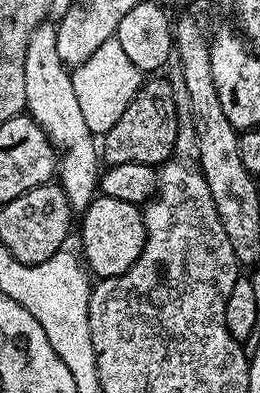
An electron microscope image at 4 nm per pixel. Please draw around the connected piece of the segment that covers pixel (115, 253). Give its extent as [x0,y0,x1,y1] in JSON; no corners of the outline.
[80,195,145,279]

